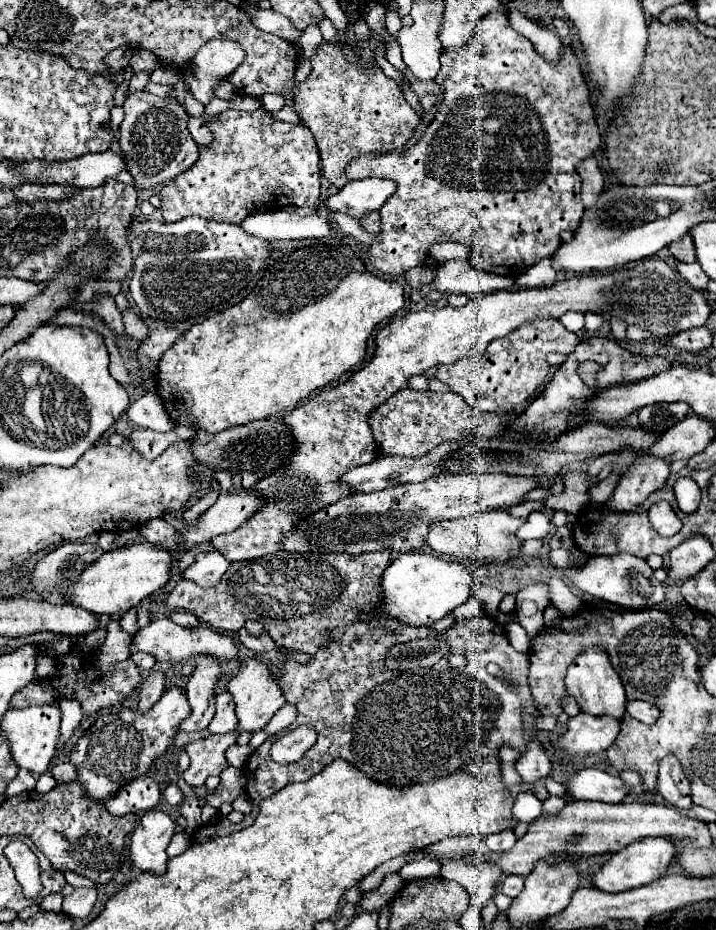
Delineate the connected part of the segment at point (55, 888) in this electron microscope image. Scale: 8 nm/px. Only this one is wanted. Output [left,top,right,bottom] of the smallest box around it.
[23,837,65,895]

